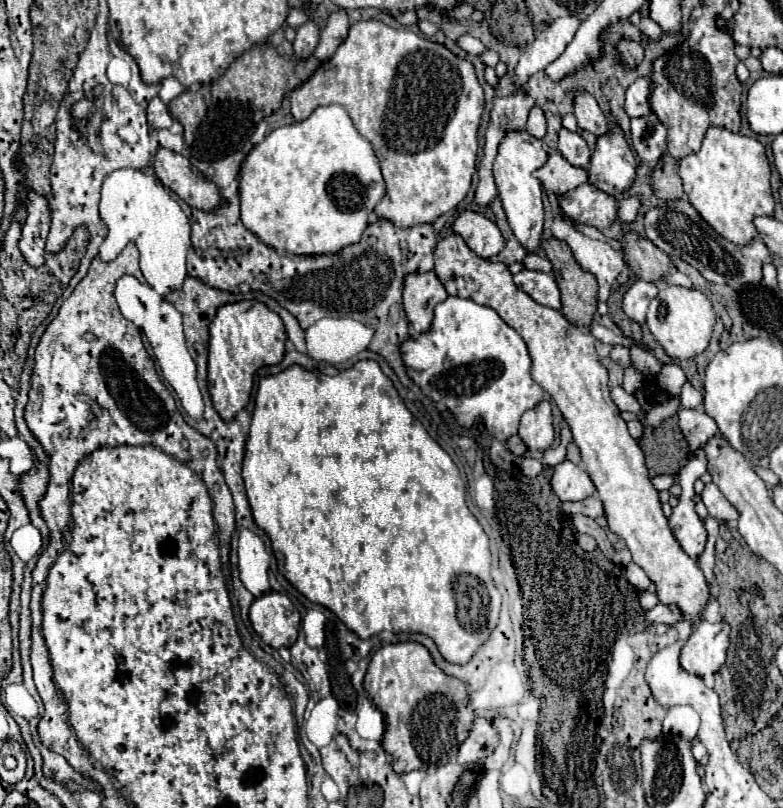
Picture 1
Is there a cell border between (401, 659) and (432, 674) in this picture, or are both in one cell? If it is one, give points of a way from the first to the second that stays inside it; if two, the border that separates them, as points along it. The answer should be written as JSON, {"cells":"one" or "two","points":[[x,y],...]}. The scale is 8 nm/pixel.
{"cells":"one","points":[[413,673]]}

